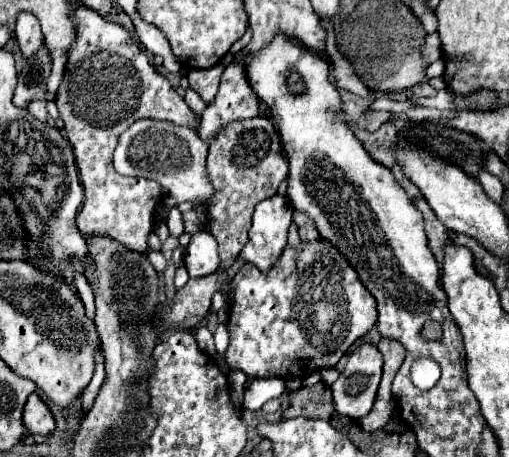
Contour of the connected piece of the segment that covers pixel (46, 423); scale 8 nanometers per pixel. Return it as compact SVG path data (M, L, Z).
M34 392L26 406L24 406L24 426L30 434L48 436L56 430L56 422L48 410L48 406L40 400L40 396Z

